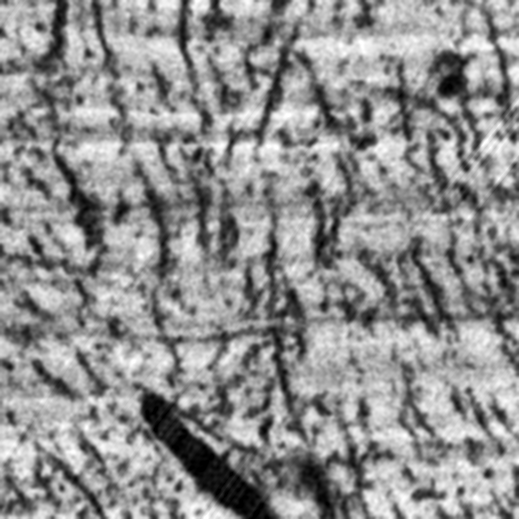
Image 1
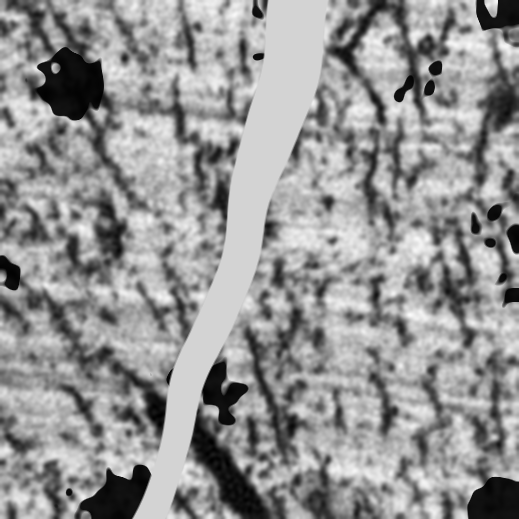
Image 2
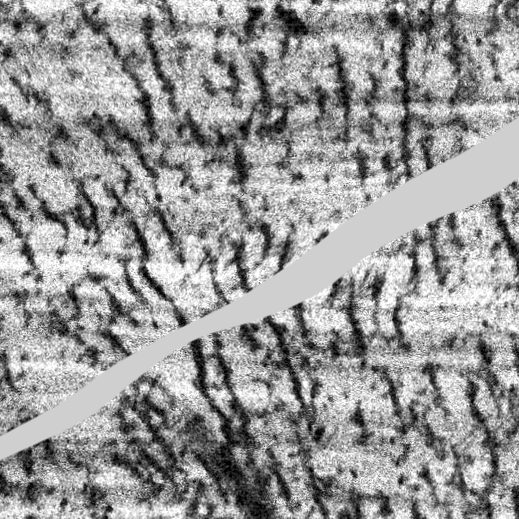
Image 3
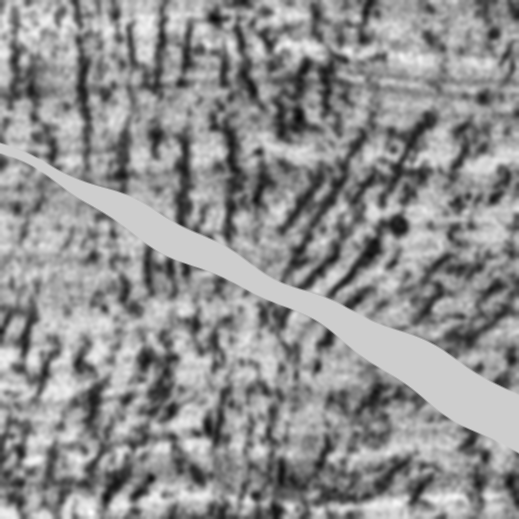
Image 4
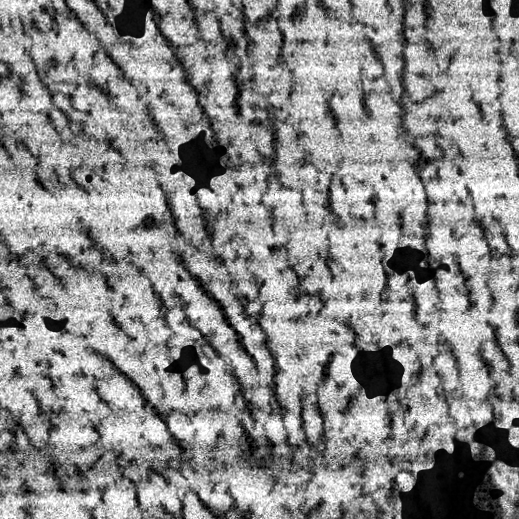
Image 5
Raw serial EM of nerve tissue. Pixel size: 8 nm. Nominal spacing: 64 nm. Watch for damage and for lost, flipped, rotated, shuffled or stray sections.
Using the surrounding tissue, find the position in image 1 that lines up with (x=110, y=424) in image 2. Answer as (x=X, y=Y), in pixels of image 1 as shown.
(x=117, y=426)

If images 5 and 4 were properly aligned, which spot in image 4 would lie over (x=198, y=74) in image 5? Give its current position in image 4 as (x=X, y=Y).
(x=340, y=86)

